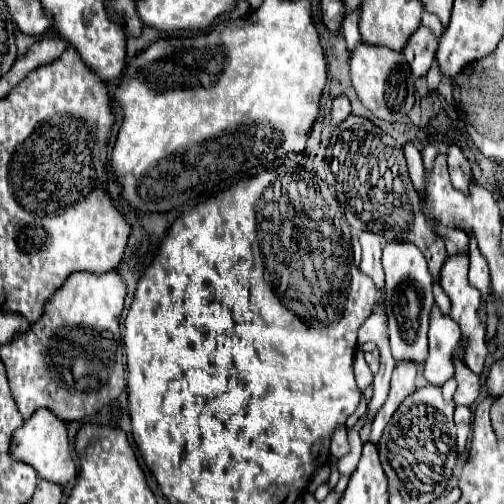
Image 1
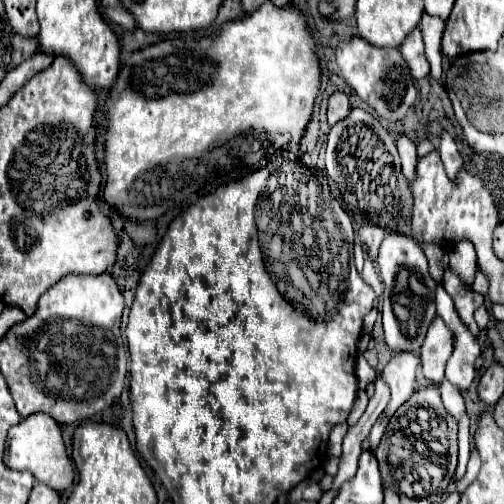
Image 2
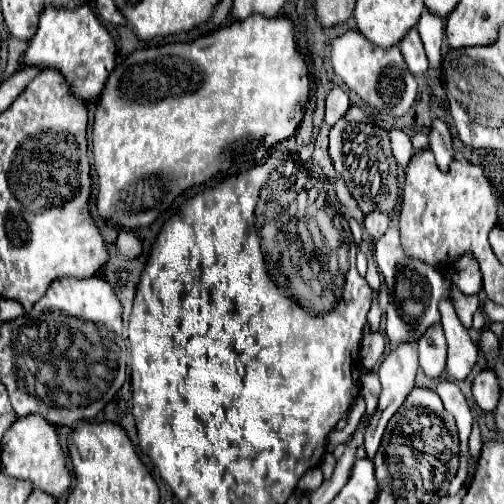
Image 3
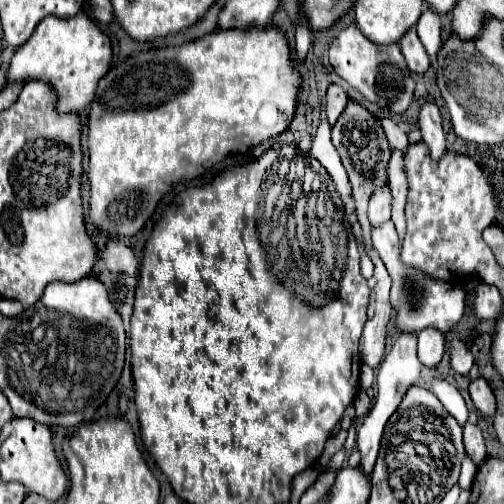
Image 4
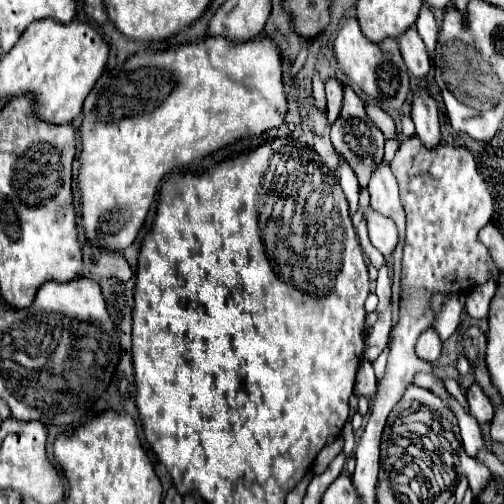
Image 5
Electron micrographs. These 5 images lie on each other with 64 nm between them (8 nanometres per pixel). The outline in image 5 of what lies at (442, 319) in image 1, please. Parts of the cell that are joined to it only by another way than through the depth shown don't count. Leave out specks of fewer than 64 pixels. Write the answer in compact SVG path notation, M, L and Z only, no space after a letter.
M426 330L424 334L420 334L418 344L416 344L416 354L426 360L426 362L436 362L442 350L442 342L438 338L438 334L434 330Z

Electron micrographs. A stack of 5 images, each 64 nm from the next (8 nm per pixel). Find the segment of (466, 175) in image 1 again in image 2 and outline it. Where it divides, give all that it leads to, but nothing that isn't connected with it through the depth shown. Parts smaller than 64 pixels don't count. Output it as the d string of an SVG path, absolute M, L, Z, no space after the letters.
M442 130L440 136L438 136L436 152L438 152L440 158L442 158L442 164L444 164L446 174L450 176L450 180L454 180L454 178L456 178L456 172L458 172L464 164L462 164L462 156L460 156L460 152L458 152L458 148L456 148L454 138L452 138L446 130Z

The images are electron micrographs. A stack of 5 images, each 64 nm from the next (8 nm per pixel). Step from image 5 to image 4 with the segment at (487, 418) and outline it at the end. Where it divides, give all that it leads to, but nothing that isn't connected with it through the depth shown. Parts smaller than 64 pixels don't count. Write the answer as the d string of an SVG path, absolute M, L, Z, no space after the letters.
M476 378L470 384L468 392L470 392L470 398L472 398L472 404L474 404L476 412L482 418L494 416L494 412L496 412L496 400L494 400L492 390L490 390L490 386L488 386L488 382L484 378Z

